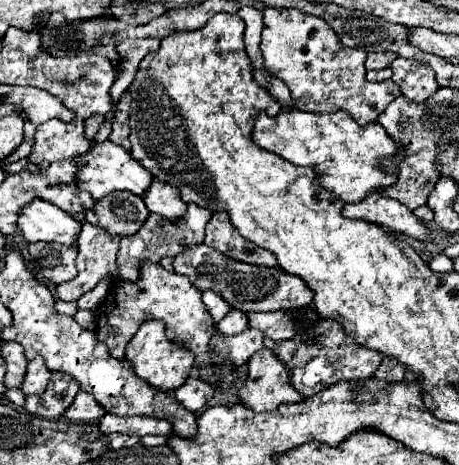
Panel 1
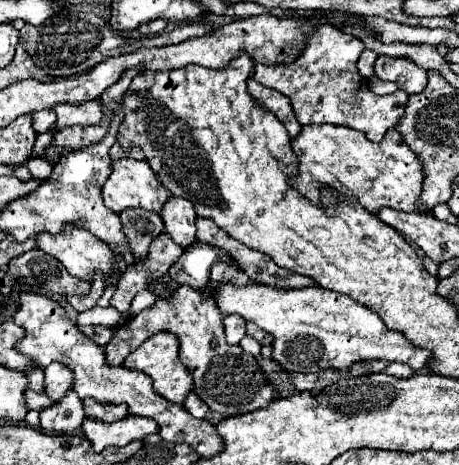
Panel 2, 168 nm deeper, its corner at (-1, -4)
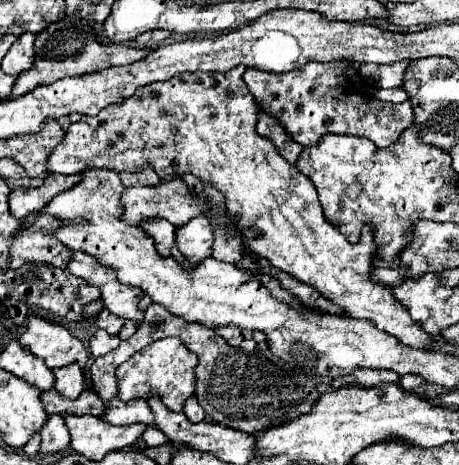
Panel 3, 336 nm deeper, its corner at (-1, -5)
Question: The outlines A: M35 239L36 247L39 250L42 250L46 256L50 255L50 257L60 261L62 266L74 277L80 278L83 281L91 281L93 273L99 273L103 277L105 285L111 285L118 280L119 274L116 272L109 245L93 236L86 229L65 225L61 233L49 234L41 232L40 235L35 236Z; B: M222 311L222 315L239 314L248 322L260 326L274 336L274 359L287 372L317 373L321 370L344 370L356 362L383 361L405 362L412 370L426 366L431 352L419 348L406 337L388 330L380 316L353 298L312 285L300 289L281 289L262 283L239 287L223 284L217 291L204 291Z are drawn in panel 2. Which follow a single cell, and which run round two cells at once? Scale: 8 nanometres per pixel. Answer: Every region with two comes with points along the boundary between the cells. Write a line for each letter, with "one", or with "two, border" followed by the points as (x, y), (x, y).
A: one
B: one

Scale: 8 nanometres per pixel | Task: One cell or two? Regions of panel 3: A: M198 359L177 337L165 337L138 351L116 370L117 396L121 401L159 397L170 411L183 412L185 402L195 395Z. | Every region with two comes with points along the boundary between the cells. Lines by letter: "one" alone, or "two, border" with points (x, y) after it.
A: one

